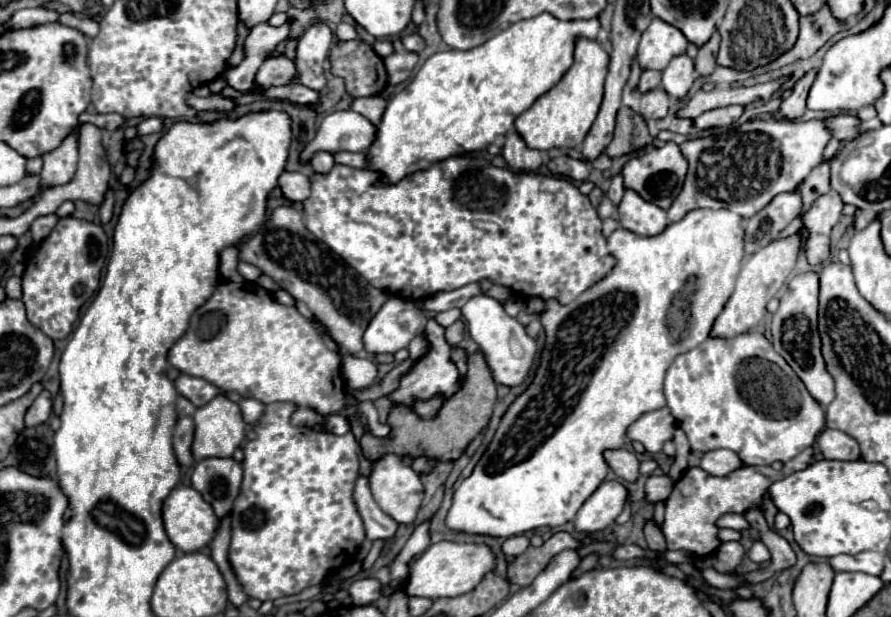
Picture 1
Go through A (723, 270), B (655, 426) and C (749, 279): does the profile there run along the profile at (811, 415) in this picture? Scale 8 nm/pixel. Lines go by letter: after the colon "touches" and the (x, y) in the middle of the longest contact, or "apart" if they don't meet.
A: touches (671, 365)
B: touches (672, 415)
C: touches (735, 335)

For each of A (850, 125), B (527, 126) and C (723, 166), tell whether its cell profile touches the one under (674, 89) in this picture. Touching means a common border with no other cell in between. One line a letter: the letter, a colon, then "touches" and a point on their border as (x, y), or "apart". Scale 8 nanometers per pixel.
A: apart
B: apart
C: apart

